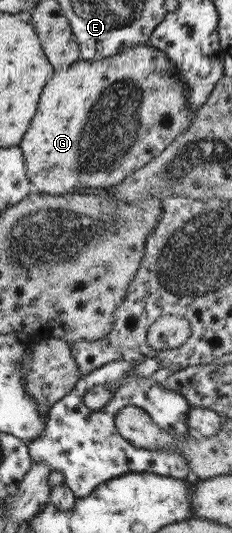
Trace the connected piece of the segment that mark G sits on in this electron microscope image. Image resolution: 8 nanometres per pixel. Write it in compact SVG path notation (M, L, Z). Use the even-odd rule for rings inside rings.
M147 43L135 45L99 61L85 61L80 58L70 65L58 67L51 75L51 79L45 83L45 87L41 91L41 97L37 101L35 117L31 119L29 127L23 133L18 145L23 156L25 175L33 186L33 191L47 196L63 196L98 188L107 189L119 183L128 173L143 167L158 153L161 153L177 135L181 135L191 125L191 121L195 119L196 111L187 109L185 95L187 95L187 90L183 86L183 80L177 76L174 64L165 56L165 53L149 46Z

